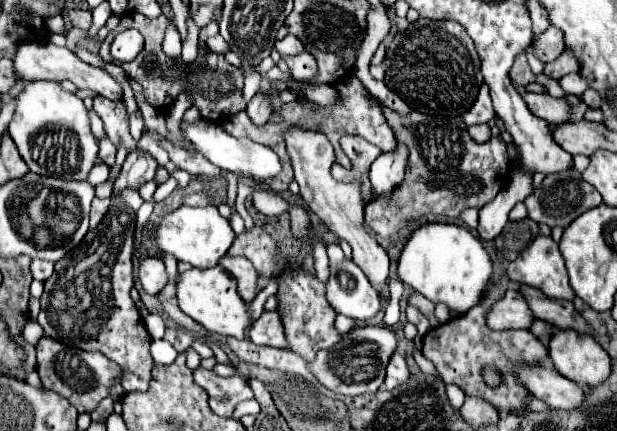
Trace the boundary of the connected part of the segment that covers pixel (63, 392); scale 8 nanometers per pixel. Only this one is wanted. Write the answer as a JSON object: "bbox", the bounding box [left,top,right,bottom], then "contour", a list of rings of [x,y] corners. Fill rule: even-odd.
{"bbox":[37,337,121,413],"contour":[[[43,337],[37,343],[37,373],[45,389],[65,397],[79,413],[91,413],[101,399],[109,397],[109,389],[121,381],[121,367],[117,369],[117,363],[103,353],[71,349],[49,337]]]}

